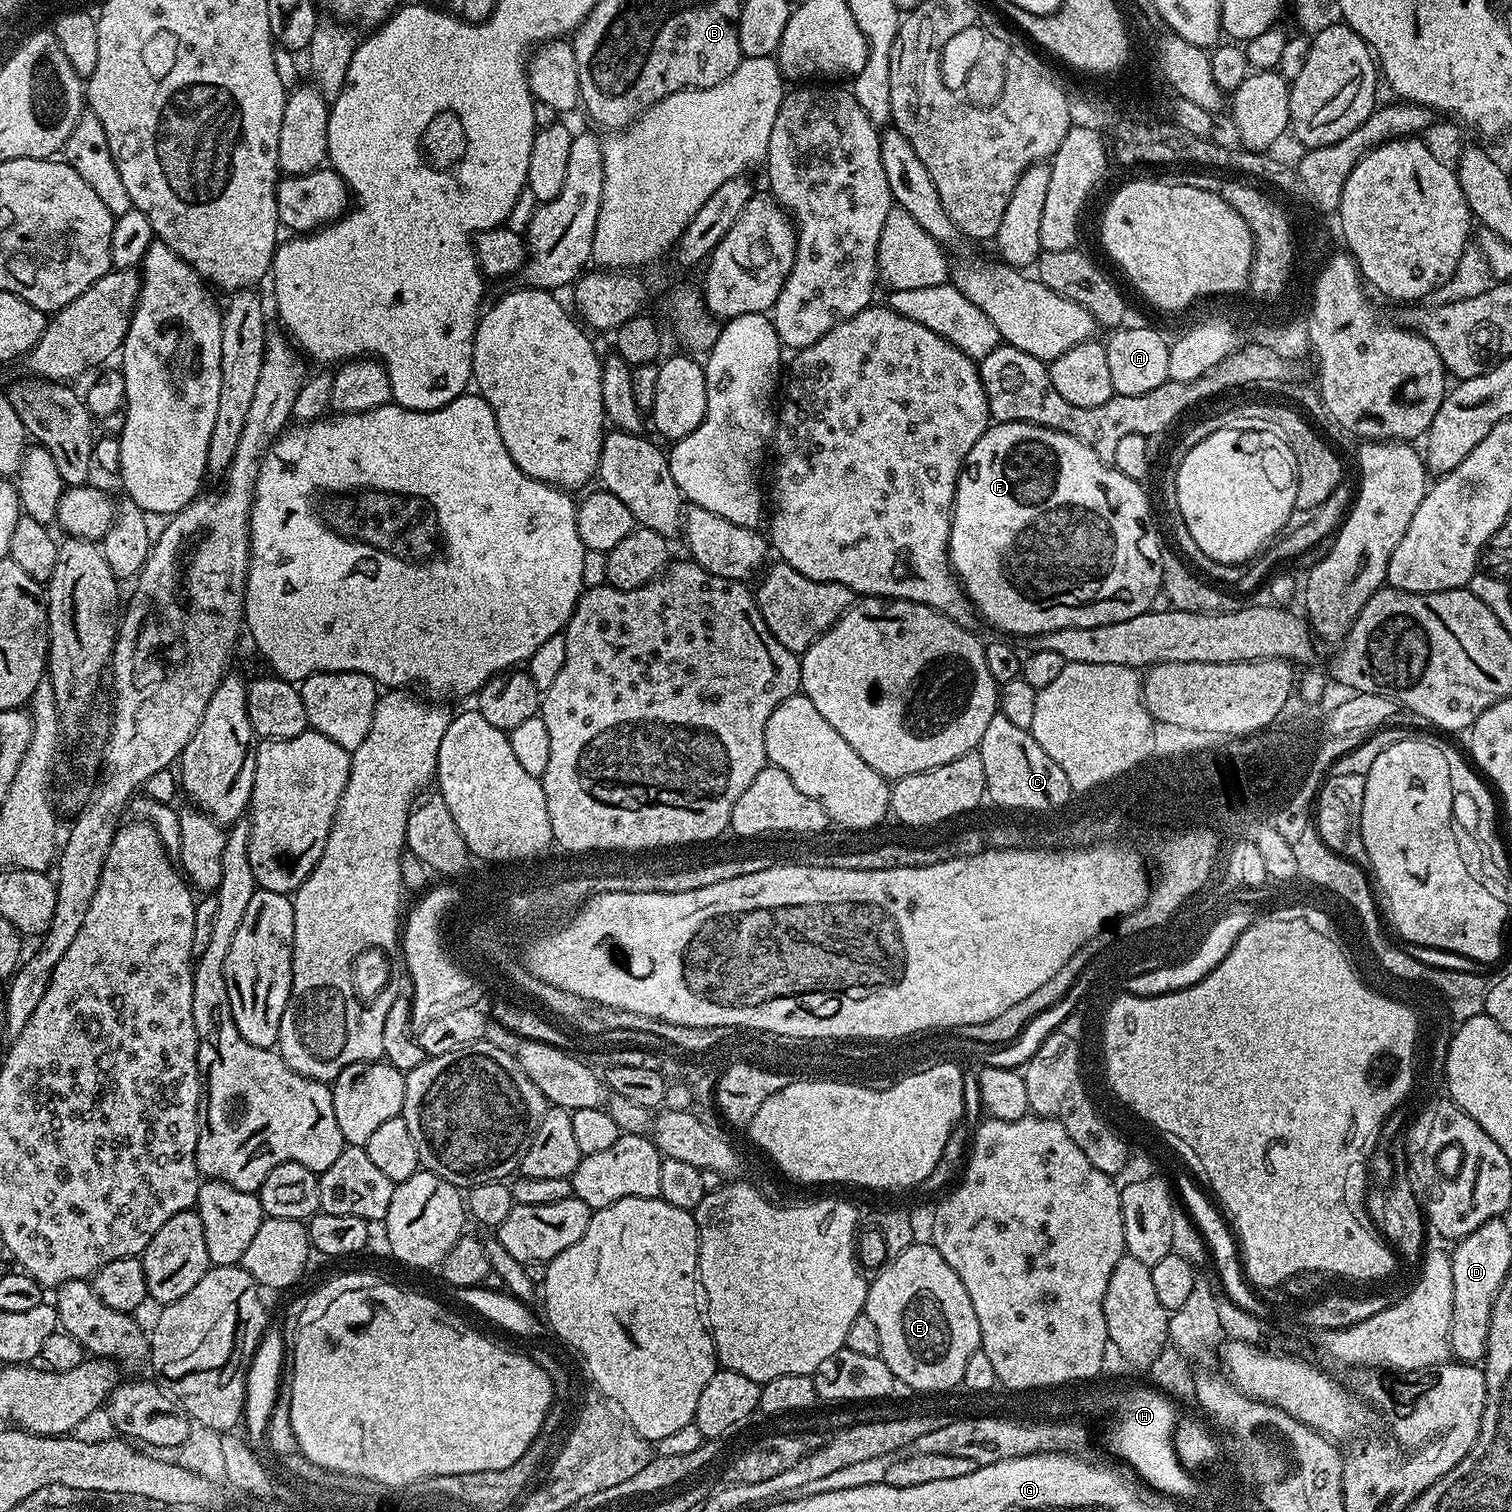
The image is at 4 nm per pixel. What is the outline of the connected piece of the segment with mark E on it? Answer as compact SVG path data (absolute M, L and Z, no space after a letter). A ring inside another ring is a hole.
M919 1242L909 1244L906 1250L902 1250L896 1256L891 1257L875 1273L875 1276L876 1281L873 1279L868 1286L866 1315L870 1318L870 1322L874 1322L874 1327L878 1330L879 1356L884 1359L886 1366L890 1366L892 1375L896 1377L903 1387L905 1384L906 1387L913 1388L916 1392L948 1392L951 1388L957 1387L959 1389L964 1382L966 1361L970 1359L970 1354L981 1351L978 1314L974 1314L974 1305L970 1303L970 1294L966 1294L966 1286L962 1286L962 1278L958 1278L958 1274L954 1274L954 1270L950 1270L950 1265L947 1264L946 1258L942 1258L942 1254L938 1254L938 1250L928 1242L924 1242L924 1244L919 1244Z

